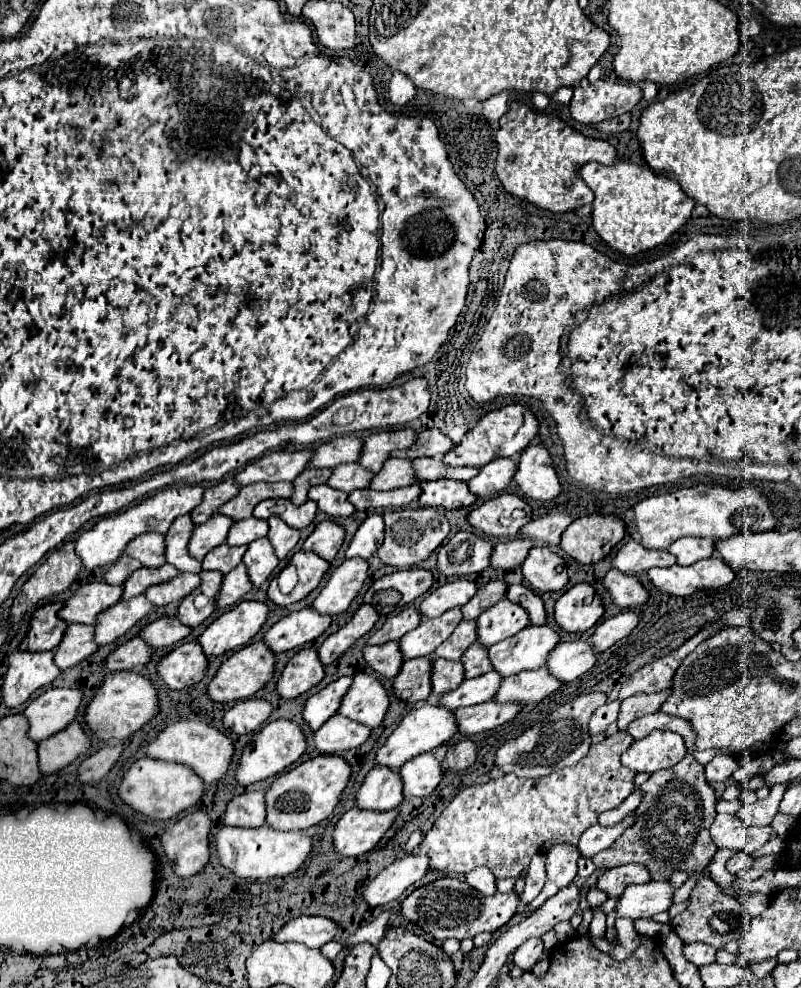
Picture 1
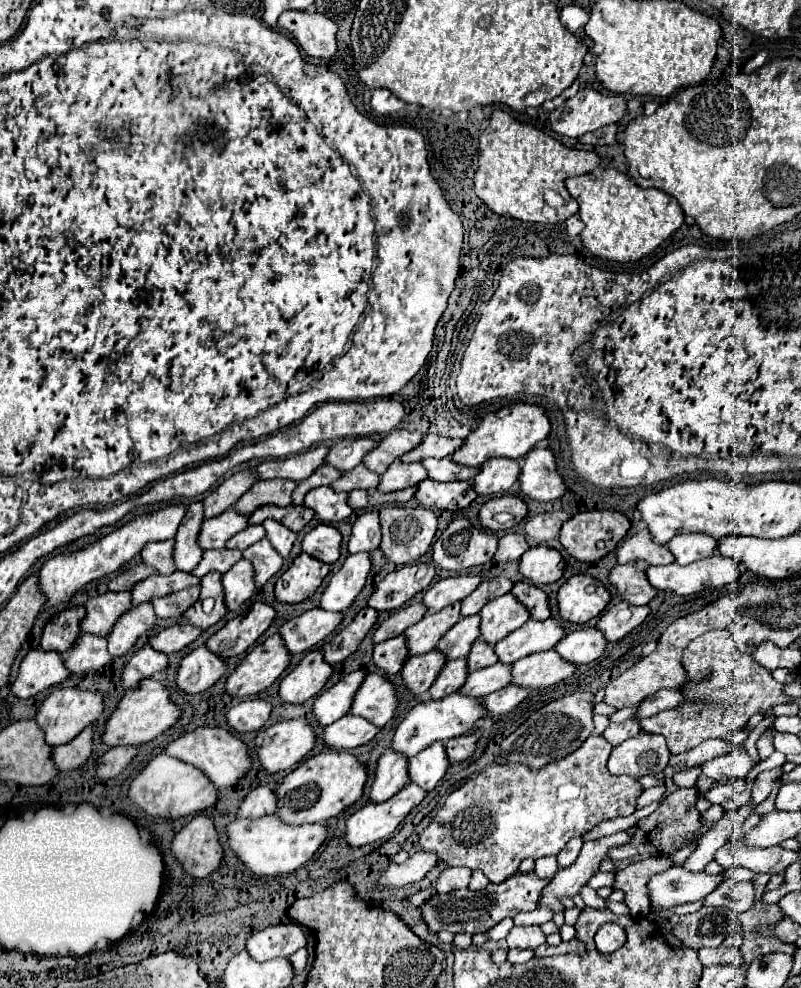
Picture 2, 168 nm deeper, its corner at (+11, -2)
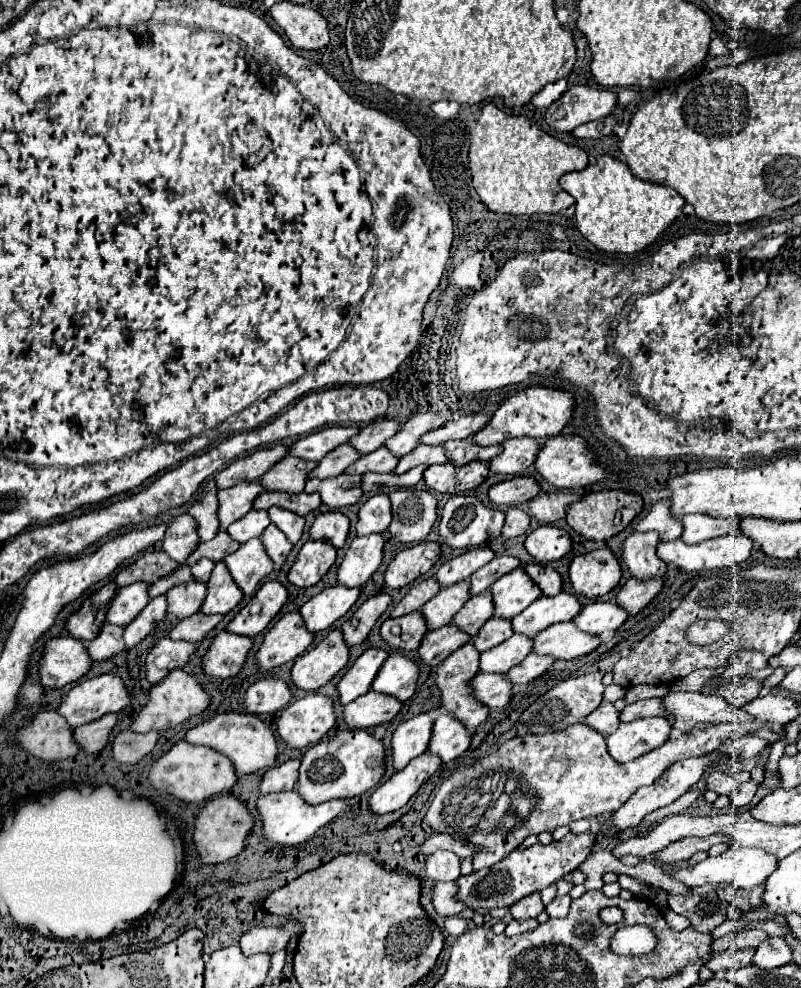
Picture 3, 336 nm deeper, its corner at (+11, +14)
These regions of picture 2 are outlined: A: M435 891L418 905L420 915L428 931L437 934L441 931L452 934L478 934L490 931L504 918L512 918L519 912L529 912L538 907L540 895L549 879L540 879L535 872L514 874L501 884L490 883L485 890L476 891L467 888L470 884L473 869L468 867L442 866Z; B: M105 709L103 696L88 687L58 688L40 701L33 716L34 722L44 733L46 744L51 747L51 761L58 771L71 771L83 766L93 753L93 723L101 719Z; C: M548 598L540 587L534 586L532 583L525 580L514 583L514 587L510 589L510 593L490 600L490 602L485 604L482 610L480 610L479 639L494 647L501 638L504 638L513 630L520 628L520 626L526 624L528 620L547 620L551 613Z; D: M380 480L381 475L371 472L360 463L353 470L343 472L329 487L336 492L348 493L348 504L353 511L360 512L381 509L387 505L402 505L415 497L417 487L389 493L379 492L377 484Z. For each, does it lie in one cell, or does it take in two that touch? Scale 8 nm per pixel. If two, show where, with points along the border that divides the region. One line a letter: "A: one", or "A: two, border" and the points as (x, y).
A: two, border (466, 887), (452, 889), (447, 892), (435, 891)
B: two, border (90, 726), (84, 727), (69, 741), (51, 747)
C: two, border (508, 593), (511, 593), (524, 606), (530, 618)
D: two, border (376, 489), (352, 489), (348, 493)

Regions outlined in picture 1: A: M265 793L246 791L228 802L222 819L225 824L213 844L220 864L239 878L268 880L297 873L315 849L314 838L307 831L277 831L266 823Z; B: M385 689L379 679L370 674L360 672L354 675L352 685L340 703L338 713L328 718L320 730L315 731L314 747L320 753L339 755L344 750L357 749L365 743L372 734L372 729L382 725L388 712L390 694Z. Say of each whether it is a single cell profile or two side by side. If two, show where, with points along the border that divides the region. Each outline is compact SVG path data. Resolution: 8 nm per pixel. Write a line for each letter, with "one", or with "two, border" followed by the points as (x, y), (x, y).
A: two, border (265, 822), (259, 827), (225, 825)
B: two, border (337, 713), (359, 721), (371, 729)

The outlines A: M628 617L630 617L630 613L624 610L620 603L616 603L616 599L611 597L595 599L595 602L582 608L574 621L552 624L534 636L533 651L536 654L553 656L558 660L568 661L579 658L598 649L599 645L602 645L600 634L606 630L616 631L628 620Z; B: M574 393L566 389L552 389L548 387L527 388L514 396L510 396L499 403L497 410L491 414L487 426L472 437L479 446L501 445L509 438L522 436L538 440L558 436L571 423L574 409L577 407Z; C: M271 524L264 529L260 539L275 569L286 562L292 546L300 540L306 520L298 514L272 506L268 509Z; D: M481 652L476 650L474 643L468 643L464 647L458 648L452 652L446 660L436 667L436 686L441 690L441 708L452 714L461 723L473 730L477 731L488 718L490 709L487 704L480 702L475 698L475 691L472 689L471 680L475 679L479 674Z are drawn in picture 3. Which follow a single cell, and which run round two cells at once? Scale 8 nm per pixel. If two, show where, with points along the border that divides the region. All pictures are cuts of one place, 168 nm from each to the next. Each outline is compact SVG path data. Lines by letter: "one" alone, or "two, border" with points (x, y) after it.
A: two, border (574, 621), (581, 629), (599, 635)
B: one
C: two, border (271, 523), (283, 533), (293, 544)
D: one

